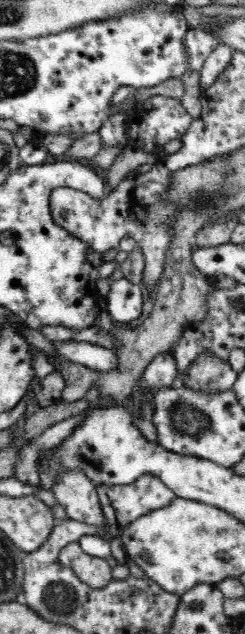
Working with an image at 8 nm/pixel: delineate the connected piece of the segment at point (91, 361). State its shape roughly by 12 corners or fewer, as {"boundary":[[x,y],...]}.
{"boundary":[[56,345],[86,371],[120,369],[116,353],[98,345]]}

